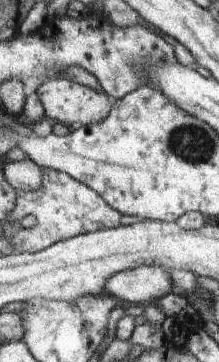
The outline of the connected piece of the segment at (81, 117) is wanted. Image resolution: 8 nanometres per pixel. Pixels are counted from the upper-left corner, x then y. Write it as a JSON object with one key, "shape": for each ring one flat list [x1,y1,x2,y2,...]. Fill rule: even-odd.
{"shape":[[67,77,48,78,36,90,45,106,47,119,51,122,62,122,69,127,70,124,95,125,108,118,112,106,108,94,103,90,96,92,90,86,84,86,70,81]]}

